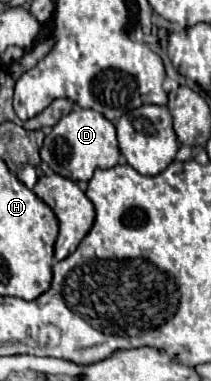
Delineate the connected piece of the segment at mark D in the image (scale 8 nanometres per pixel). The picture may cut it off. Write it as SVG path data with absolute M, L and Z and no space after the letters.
M75 108L63 116L45 136L41 146L41 160L61 176L67 176L75 182L89 180L97 168L113 168L119 160L119 144L115 136L115 126L99 112L87 108Z

